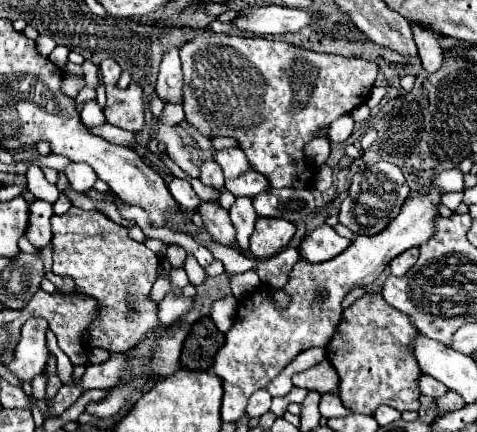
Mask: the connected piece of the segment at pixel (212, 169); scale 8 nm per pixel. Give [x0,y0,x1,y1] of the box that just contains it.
[200,159,224,189]

